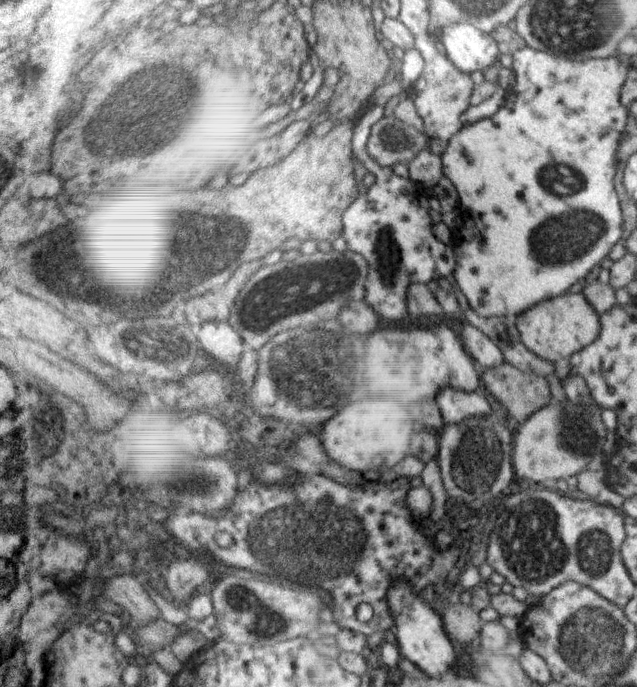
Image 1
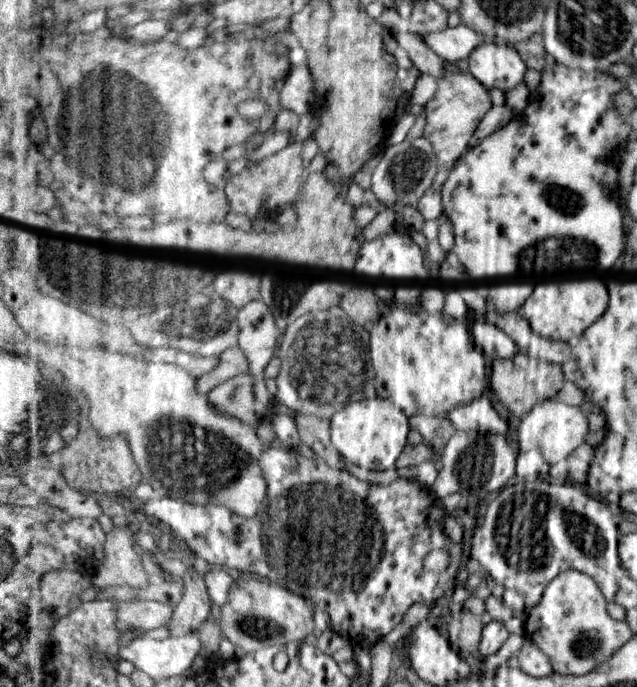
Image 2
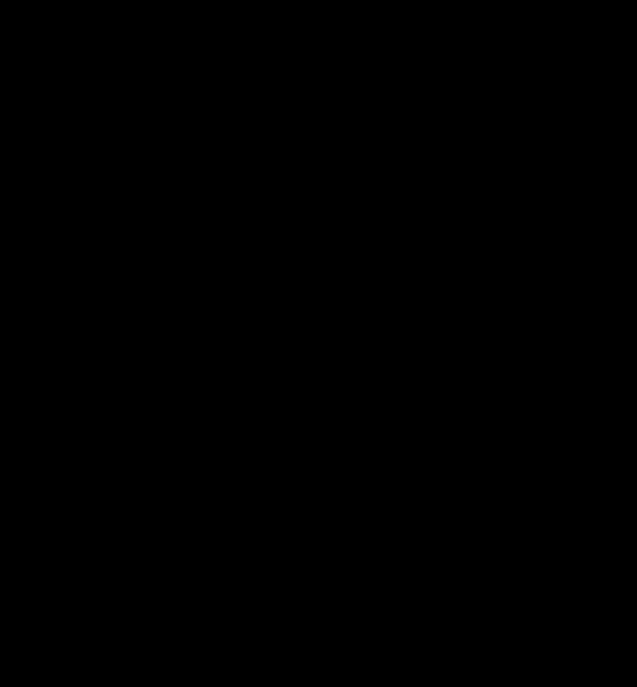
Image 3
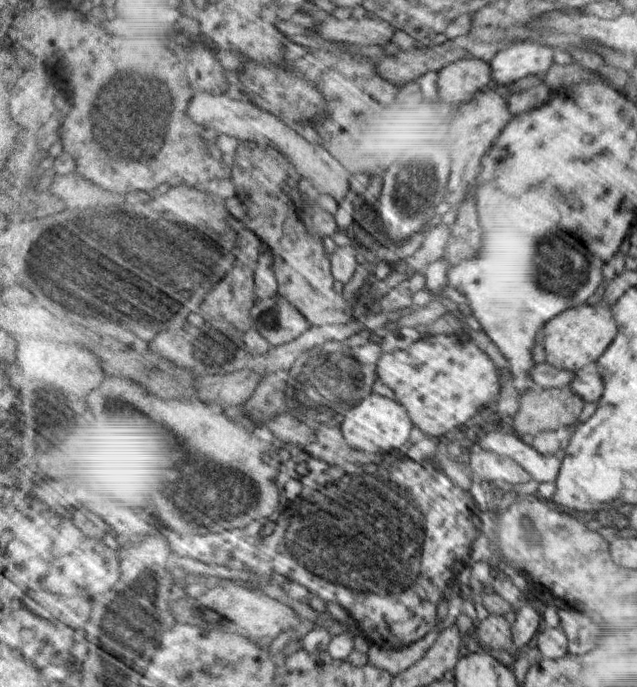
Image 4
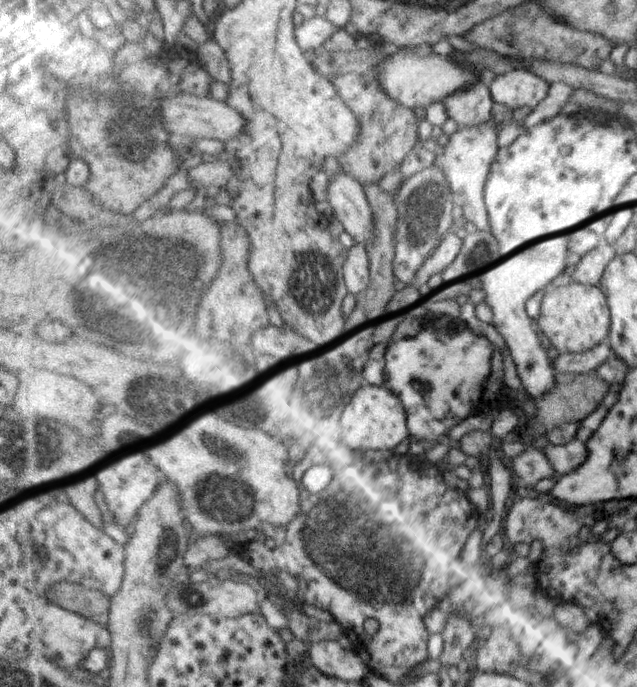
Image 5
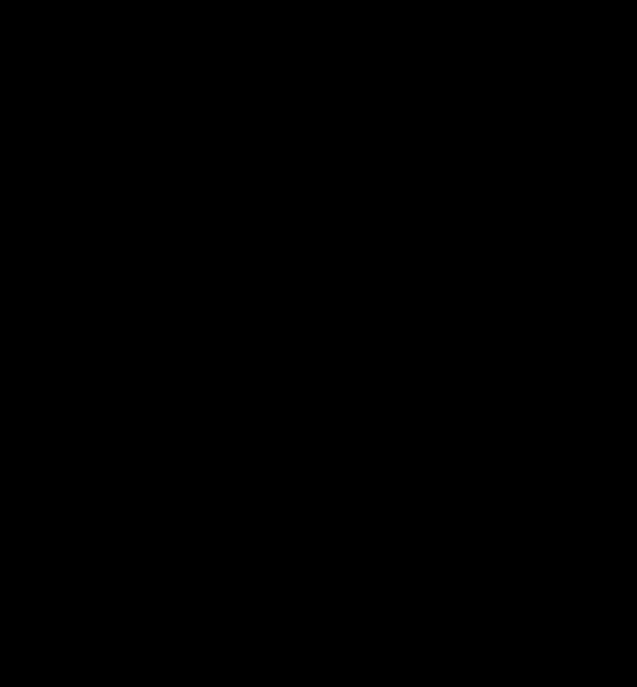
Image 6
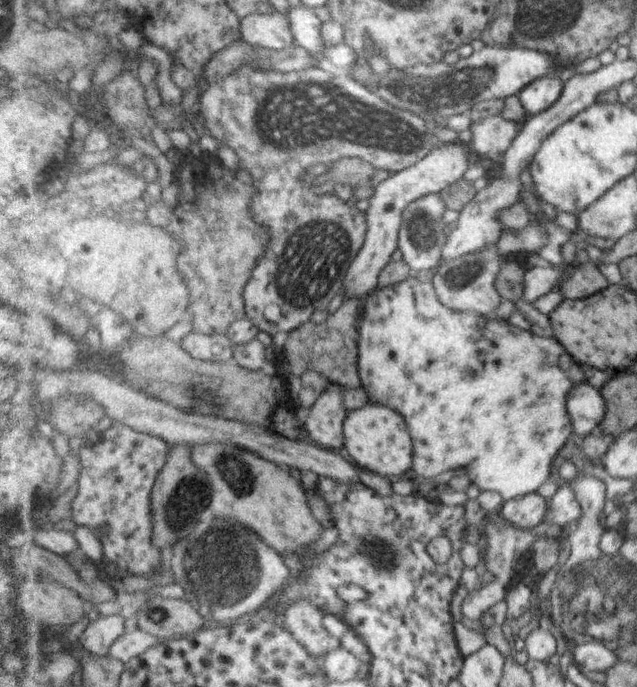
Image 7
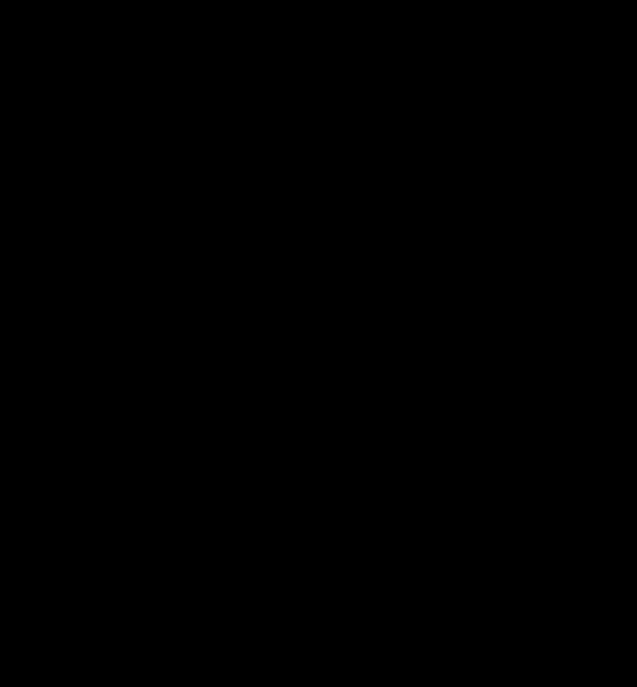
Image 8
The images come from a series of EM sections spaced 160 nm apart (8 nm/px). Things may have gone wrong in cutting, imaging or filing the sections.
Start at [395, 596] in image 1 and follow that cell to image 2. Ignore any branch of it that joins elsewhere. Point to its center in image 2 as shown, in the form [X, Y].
[435, 660]

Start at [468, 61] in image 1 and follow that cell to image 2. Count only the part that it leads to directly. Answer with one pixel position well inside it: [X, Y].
[500, 66]

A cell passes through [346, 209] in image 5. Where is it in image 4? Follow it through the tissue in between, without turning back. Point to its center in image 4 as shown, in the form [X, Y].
[246, 121]

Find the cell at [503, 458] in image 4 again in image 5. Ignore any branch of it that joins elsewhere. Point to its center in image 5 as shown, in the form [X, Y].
[533, 467]

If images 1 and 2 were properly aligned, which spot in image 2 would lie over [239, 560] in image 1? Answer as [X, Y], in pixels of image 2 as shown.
[246, 551]

